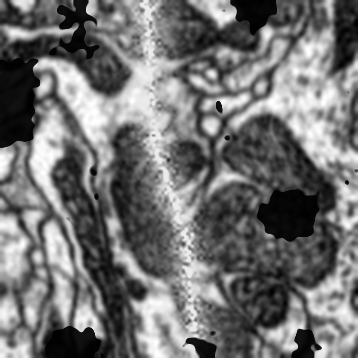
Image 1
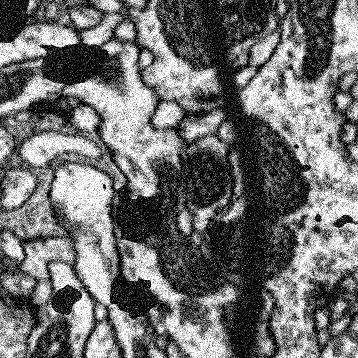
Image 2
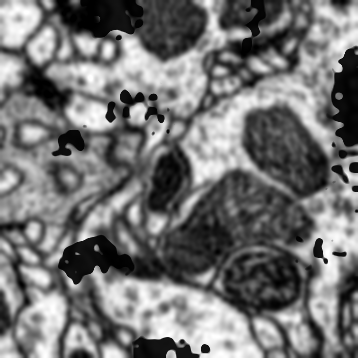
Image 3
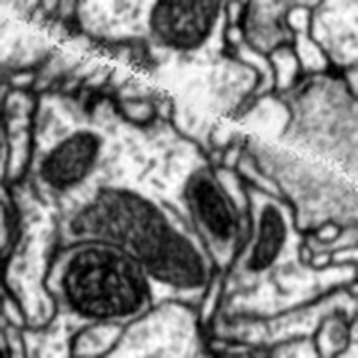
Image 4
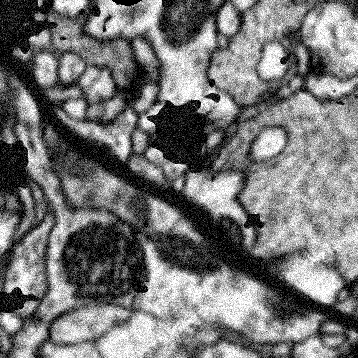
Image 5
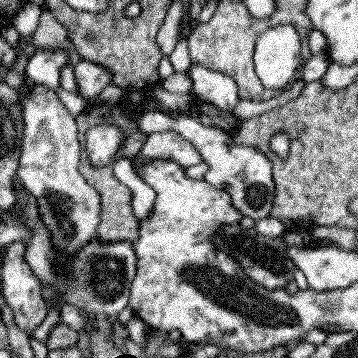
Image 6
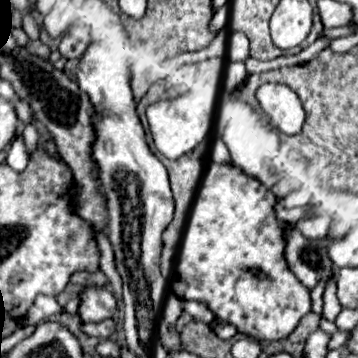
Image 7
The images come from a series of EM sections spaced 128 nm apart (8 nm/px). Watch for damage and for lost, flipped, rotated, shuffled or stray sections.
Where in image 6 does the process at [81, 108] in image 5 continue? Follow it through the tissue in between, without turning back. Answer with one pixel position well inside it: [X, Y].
[67, 83]

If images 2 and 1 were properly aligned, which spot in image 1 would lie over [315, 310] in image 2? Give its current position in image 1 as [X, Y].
[350, 309]

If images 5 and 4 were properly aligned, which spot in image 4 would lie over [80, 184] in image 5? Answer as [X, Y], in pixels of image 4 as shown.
[69, 201]

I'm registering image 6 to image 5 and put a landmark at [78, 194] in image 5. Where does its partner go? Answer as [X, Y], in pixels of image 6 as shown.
[45, 210]

